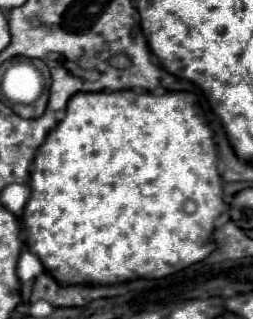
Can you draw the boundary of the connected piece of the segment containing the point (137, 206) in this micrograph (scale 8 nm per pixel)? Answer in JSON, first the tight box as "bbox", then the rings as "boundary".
{"bbox":[23,91,223,285],"boundary":[[[113,91],[113,93],[75,93],[67,103],[65,119],[57,123],[57,127],[47,135],[45,145],[39,147],[39,153],[33,161],[31,171],[31,199],[25,205],[23,225],[27,229],[27,247],[33,255],[41,259],[45,269],[61,283],[61,285],[79,285],[79,283],[123,283],[133,279],[161,279],[173,275],[193,263],[203,261],[217,245],[211,241],[215,219],[223,213],[223,187],[217,171],[217,151],[213,143],[211,129],[205,119],[197,115],[203,110],[193,93],[187,91],[169,91],[161,97],[153,93],[137,93],[137,91]]]}

